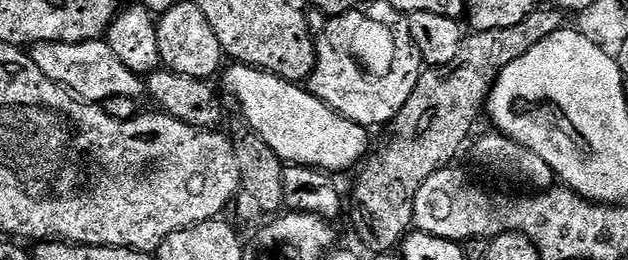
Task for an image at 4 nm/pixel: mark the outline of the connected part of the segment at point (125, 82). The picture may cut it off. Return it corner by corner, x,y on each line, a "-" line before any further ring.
106,40
82,41
81,43
40,41
30,46
29,55
33,59
33,63
37,63
41,75
45,75
53,83
63,86
68,93
78,97
81,101
102,103
114,97
139,99
144,96
144,78
138,73
129,71
129,67
125,67
125,63
121,63
121,59
117,59
117,55
113,55

